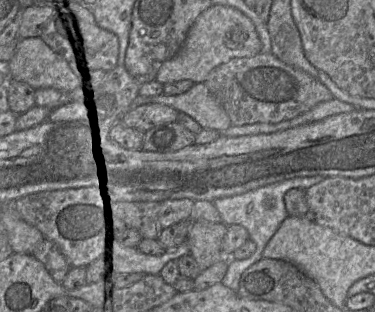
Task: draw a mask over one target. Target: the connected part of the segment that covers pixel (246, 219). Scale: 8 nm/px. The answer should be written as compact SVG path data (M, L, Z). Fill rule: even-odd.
M318 175L292 178L260 187L240 195L223 197L213 201L222 217L222 222L227 226L233 224L244 226L248 230L250 239L256 244L256 250L250 257L242 260L234 258L228 260L228 269L225 277L221 281L225 286L237 292L242 273L252 264L262 259L265 246L276 233L284 219L289 216L284 202L284 196L287 191L293 188L306 190L311 186L320 183L324 178L325 177Z

